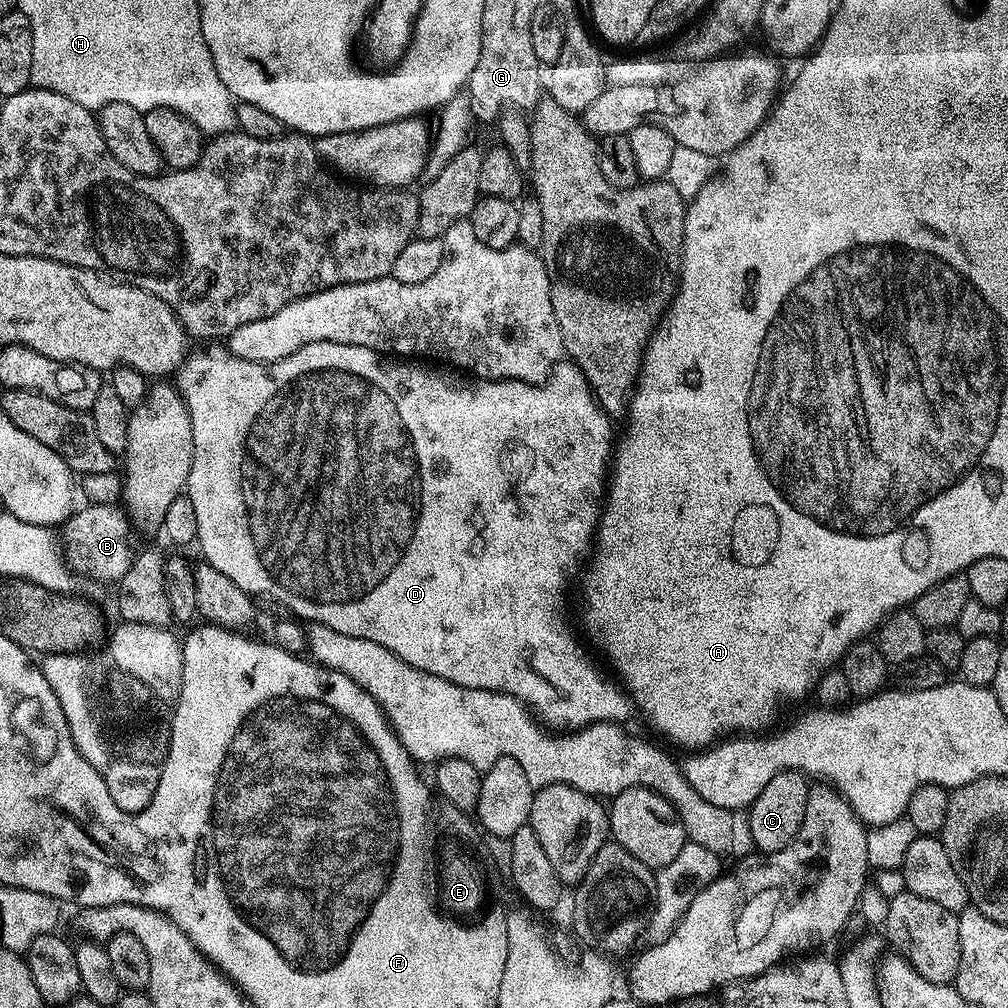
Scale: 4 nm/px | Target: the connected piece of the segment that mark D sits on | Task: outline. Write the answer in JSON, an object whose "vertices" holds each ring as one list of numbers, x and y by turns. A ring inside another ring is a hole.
{"vertices":[[314,342,302,346,294,354,290,354,281,360,275,360,272,364,259,364,249,360,238,359,230,354,220,352,196,352,185,359,179,369,178,387,184,396,184,401,190,414,192,423,192,433,194,434,194,458,190,466,188,483,186,485,186,495,189,502,194,506,194,514,198,514,198,548,204,551,203,559,214,570,218,570,234,582,242,591,248,593,253,598,259,596,269,596,272,600,280,600,284,608,289,608,293,617,299,618,304,622,330,626,330,630,338,630,338,634,350,634,350,638,364,638,366,642,378,642,378,646,384,646,402,662,414,666,418,670,426,670,426,674,438,674,438,678,446,678,458,686,467,688,481,688,491,692,504,692,512,696,515,700,531,706,547,723,564,724,569,729,575,730,589,724,603,724,605,722,623,721,624,707,630,704,629,697,625,689,619,683,615,684,612,680,607,680,600,673,600,668,588,657,586,649,580,645,580,640,576,637,576,632,572,629,570,621,564,617,564,608,560,603,564,600,564,591,568,588,568,579,576,572,576,567,580,564,580,552,584,552,588,547,593,547,594,541,598,536,602,509,606,504,606,485,610,480,610,461,614,456,614,440,612,444,612,424,603,408,596,403,595,396,592,395,591,388,588,387,586,378,576,369,576,365,571,362,561,362,552,369,543,385,524,384,521,380,481,380,476,378,464,378,459,380,451,371,445,370,440,366,427,368,424,362,409,362,404,358,389,358,367,348,366,346,354,346,353,344,339,344,338,342],[540,676,564,699,564,704,548,704,544,696,540,696]]}

